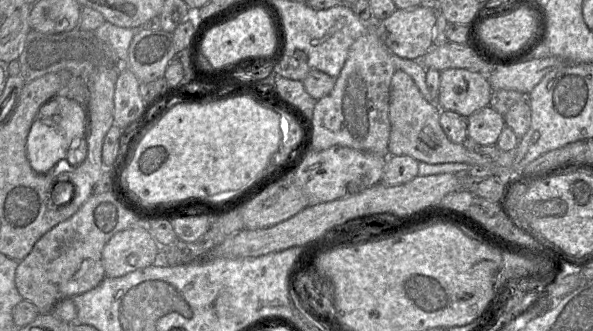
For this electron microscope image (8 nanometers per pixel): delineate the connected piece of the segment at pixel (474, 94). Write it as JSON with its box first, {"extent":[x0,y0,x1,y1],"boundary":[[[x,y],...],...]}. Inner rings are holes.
{"extent":[437,68,493,117],"boundary":[[[450,68],[440,72],[437,106],[468,117],[489,106],[493,88],[487,74],[464,68]]]}

